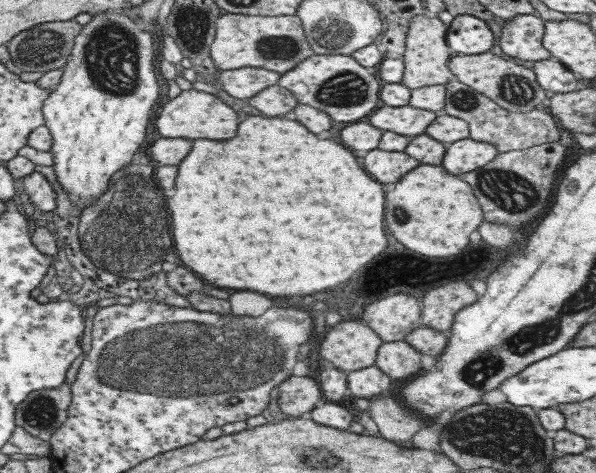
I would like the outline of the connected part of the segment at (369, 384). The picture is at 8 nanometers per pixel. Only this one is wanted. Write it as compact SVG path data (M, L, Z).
M366 366L347 373L346 386L350 390L350 396L368 399L386 393L390 386L390 378L376 366Z

